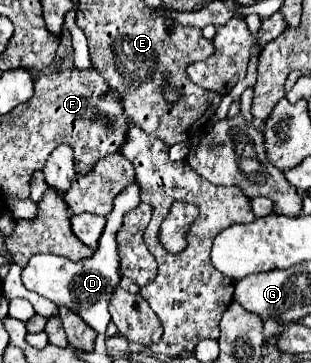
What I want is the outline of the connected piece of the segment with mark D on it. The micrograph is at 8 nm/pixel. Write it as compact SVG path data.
M136 184L124 188L114 198L114 210L108 216L108 224L100 236L98 248L94 256L72 262L66 256L54 256L54 254L36 254L30 258L28 266L22 270L22 282L28 290L38 292L40 296L52 300L56 306L66 306L74 314L78 314L90 328L94 328L98 334L106 332L106 326L110 324L110 300L120 284L120 254L118 254L118 240L116 232L122 226L122 218L126 212L134 210L140 204L140 188Z

